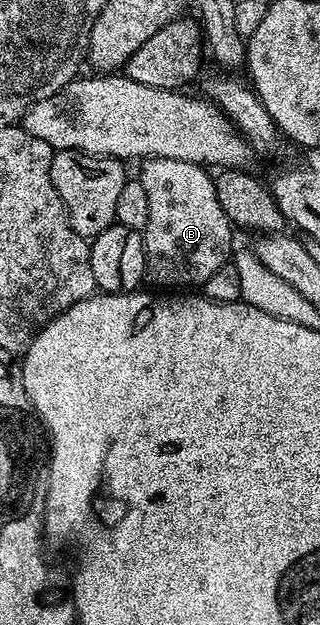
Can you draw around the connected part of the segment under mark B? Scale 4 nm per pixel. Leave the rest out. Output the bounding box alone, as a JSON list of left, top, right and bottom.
[136,157,236,290]

